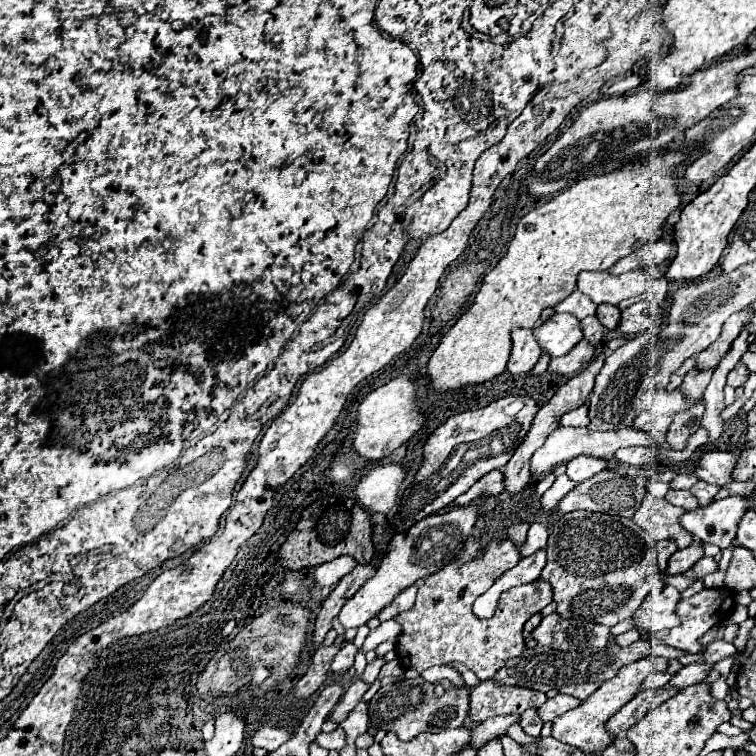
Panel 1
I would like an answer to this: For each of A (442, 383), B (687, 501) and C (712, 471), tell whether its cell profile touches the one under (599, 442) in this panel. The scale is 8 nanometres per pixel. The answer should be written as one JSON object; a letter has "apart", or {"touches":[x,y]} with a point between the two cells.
{"A":"apart","B":"apart","C":"apart"}

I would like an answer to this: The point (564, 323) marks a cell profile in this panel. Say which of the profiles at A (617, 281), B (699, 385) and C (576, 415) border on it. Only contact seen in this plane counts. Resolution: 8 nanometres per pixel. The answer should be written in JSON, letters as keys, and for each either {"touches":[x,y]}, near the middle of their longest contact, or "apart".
{"A":"apart","B":"apart","C":"apart"}

